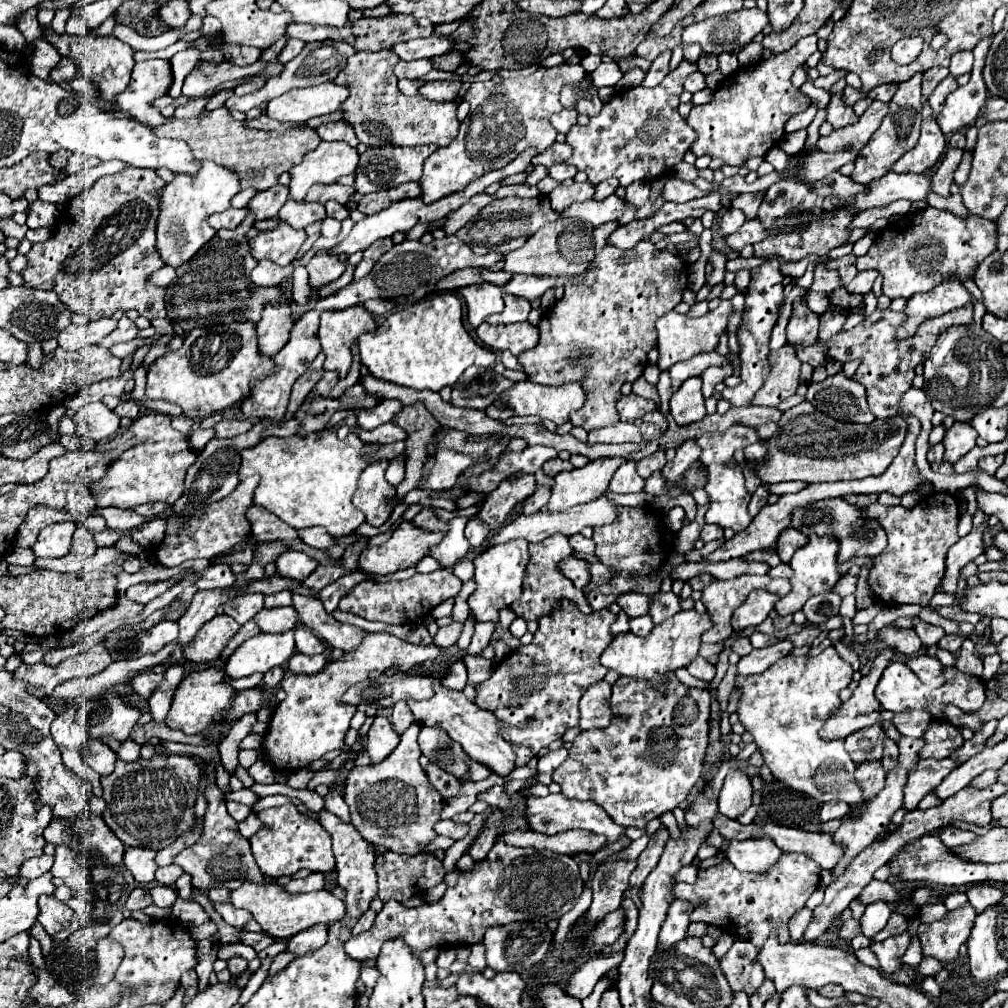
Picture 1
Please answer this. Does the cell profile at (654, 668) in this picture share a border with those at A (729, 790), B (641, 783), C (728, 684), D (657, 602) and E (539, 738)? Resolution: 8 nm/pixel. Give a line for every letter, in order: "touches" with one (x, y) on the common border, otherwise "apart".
A: apart
B: touches (644, 679)
C: apart
D: touches (667, 618)
E: touches (602, 653)

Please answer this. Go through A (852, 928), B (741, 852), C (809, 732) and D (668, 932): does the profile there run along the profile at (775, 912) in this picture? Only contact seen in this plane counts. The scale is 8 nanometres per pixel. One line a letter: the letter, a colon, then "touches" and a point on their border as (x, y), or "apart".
A: apart
B: touches (753, 871)
C: apart
D: touches (690, 902)

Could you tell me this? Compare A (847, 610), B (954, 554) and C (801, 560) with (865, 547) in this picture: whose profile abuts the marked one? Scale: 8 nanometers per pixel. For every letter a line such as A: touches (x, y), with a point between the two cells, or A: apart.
A: apart
B: apart
C: touches (836, 540)

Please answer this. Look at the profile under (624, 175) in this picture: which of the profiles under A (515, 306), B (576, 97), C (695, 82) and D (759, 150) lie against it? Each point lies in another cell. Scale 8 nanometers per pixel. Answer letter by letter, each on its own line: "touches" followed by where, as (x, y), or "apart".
A: apart
B: touches (599, 112)
C: touches (686, 77)
D: touches (694, 132)

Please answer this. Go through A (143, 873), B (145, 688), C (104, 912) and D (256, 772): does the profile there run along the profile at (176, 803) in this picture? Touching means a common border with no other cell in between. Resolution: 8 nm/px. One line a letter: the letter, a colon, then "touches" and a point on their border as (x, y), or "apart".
A: touches (142, 847)
B: apart
C: touches (111, 831)
D: apart

